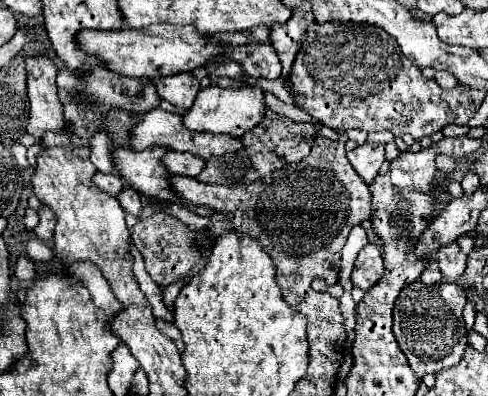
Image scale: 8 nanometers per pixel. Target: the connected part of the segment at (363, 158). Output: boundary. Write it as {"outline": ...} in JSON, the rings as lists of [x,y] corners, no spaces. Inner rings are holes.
{"outline":[[[361,144],[355,150],[347,152],[347,158],[355,172],[365,180],[365,184],[371,184],[377,176],[381,164],[385,162],[385,146],[383,144]]]}

